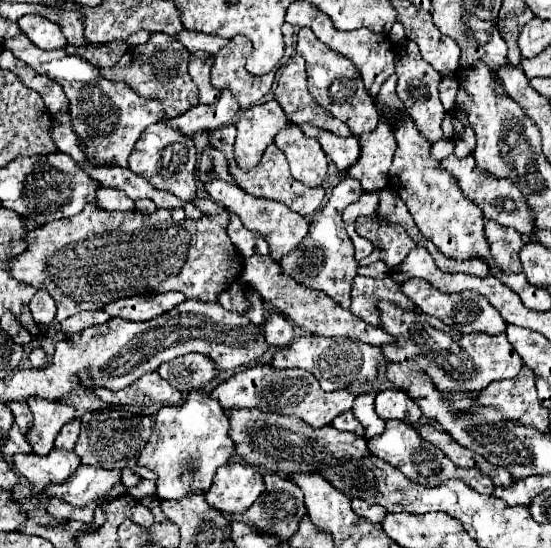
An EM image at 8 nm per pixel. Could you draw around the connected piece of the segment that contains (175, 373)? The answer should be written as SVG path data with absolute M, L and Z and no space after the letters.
M189 353L177 361L163 363L157 371L163 379L169 381L171 387L179 389L181 393L203 389L219 375L215 373L215 363L199 353Z

